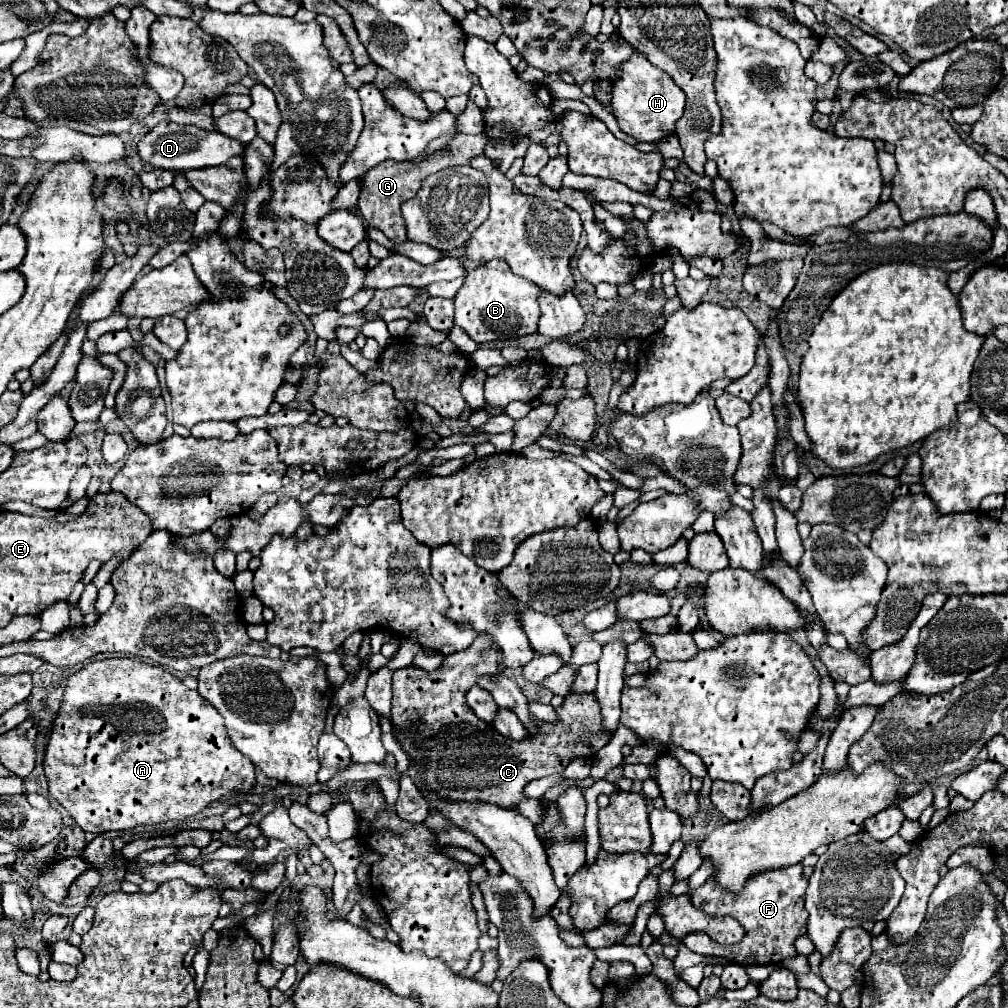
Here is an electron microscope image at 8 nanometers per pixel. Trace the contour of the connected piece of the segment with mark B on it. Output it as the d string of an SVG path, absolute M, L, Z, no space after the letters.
M488 261L466 275L464 285L454 297L456 325L462 327L470 335L470 339L480 345L488 341L506 341L532 335L536 333L538 319L542 315L536 301L538 295L540 289L536 287L536 283L512 275L504 261Z

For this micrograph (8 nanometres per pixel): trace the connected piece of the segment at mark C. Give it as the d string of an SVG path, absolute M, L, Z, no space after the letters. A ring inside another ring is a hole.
M476 637L474 643L460 651L446 655L440 663L440 669L436 671L424 671L420 667L404 667L396 669L392 677L392 711L390 711L390 721L392 729L398 733L400 745L404 745L406 753L424 765L424 755L426 755L426 775L422 775L422 781L426 781L426 791L436 795L438 799L444 801L484 801L484 803L494 803L504 809L516 809L518 803L524 799L524 787L532 779L542 779L546 775L562 773L564 767L578 757L592 759L608 741L610 737L600 737L600 707L596 705L596 697L592 693L576 693L568 695L564 699L564 705L556 709L556 721L542 721L538 717L530 717L532 723L536 723L538 733L528 735L526 739L512 741L510 737L504 737L492 729L486 721L476 717L472 709L468 709L468 703L464 701L464 693L476 683L480 675L496 675L500 673L498 659L500 651L488 645L490 639L486 637Z

